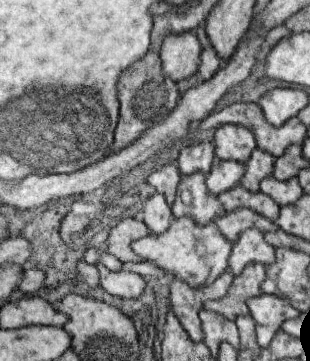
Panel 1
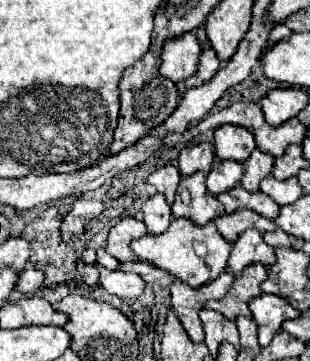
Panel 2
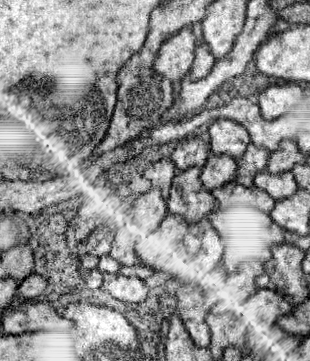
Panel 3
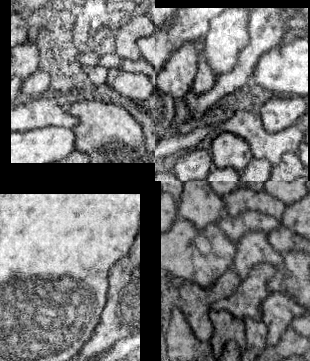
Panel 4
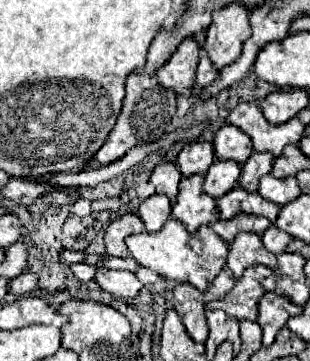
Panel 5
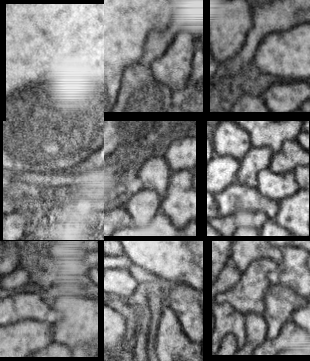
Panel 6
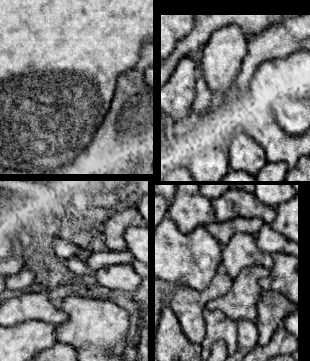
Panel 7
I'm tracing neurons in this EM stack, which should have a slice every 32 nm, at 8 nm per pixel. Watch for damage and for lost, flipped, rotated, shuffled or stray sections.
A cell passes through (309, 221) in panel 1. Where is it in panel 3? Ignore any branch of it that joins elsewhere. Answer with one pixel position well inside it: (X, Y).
(293, 215)

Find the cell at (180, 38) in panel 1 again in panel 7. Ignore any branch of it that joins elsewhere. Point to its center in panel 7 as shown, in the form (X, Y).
(176, 101)

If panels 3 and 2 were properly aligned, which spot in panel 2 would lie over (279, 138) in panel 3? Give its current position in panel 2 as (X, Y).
(284, 143)

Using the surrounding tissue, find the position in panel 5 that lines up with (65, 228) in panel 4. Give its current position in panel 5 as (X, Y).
(80, 34)

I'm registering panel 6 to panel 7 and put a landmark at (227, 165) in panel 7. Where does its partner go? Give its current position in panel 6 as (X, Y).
(212, 150)

